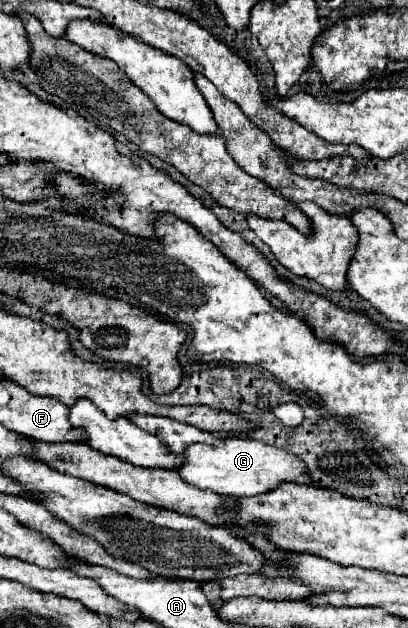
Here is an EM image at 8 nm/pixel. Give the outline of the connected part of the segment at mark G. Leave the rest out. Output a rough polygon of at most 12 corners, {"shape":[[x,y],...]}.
{"shape":[[153,415],[129,417],[185,457],[199,489],[251,497],[311,485],[307,465],[257,439],[219,439]]}

